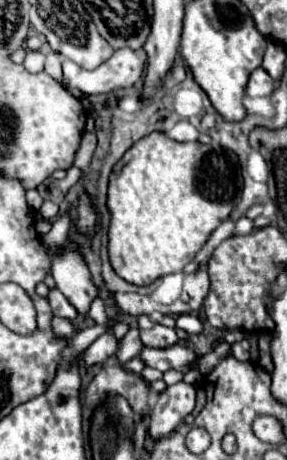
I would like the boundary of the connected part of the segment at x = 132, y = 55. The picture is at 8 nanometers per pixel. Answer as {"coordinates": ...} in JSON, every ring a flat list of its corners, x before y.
{"coordinates":[[117,49,101,67,87,71,63,59,63,83,87,95,107,95,121,87,133,87,145,75,147,53,141,49]]}

